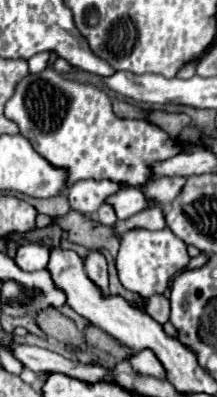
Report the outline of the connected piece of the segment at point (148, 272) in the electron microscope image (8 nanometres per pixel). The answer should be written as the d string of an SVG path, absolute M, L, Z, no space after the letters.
M164 227L162 231L148 231L148 229L132 229L120 239L120 251L116 257L116 269L120 275L120 281L126 289L138 293L140 297L148 299L156 293L164 293L170 279L176 275L176 271L182 271L188 265L190 257L186 251L186 243L180 243Z

